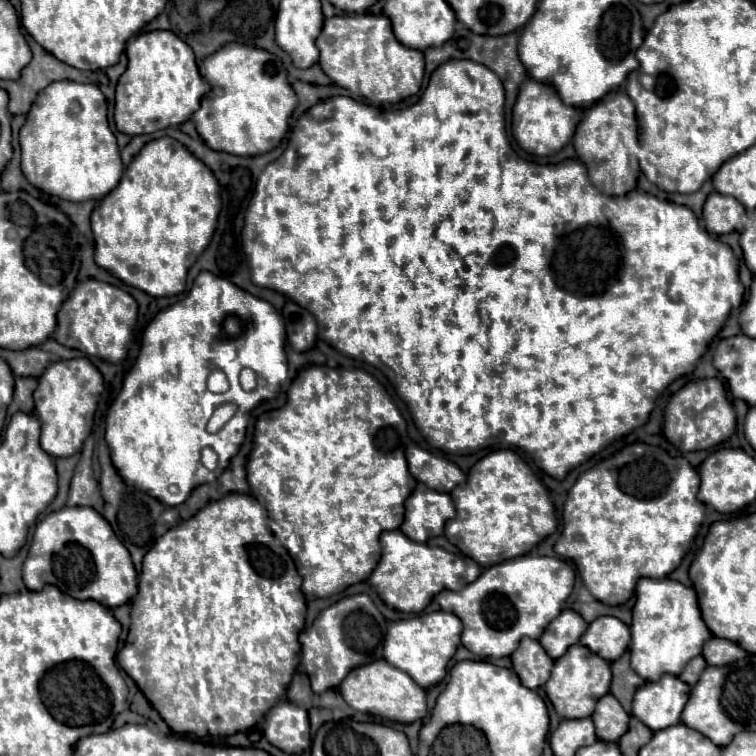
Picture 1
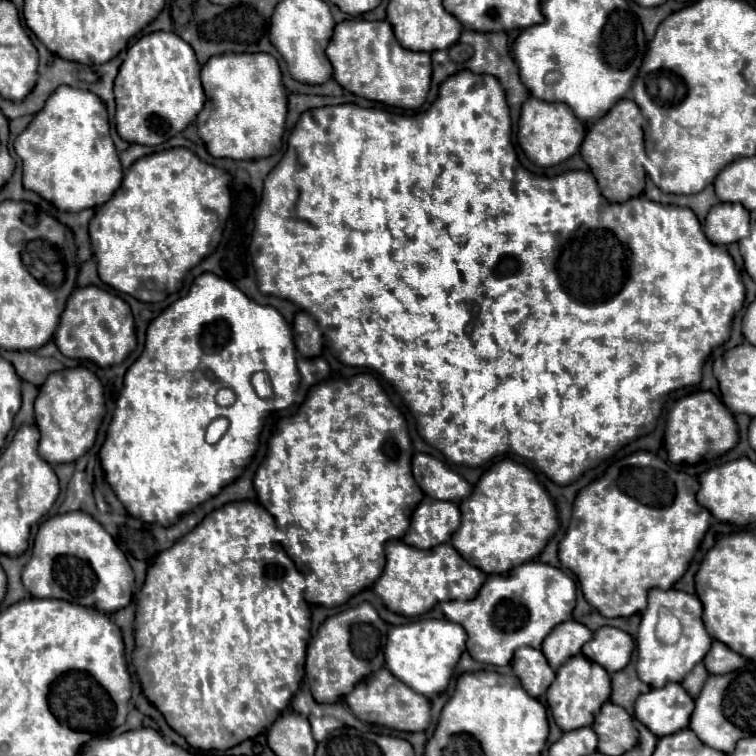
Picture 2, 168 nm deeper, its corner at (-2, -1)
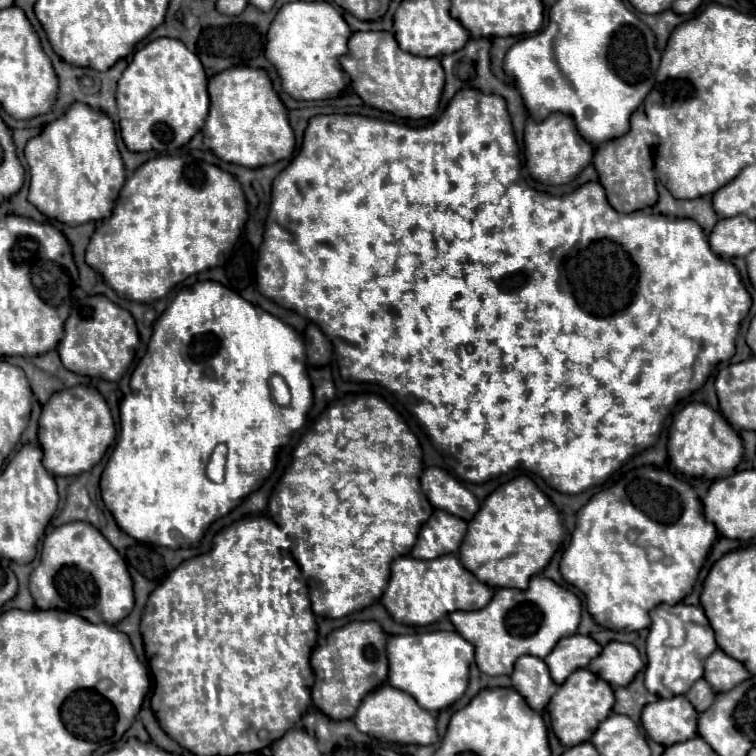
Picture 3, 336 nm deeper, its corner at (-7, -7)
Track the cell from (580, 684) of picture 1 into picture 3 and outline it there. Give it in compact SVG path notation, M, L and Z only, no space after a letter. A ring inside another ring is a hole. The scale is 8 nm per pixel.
M580 668L568 676L564 684L558 686L556 696L552 696L548 710L550 710L550 720L552 720L552 730L558 736L558 740L564 746L580 744L584 740L592 738L592 732L598 728L598 724L608 718L614 706L614 690L606 680L600 680L594 672L588 668Z

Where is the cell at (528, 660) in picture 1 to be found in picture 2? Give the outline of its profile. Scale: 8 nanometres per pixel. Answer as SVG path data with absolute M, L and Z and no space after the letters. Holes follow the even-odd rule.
M523 646L515 650L511 668L515 676L521 680L527 694L531 694L533 698L539 698L541 694L545 694L547 686L551 686L551 682L555 680L555 672L547 664L543 652L531 646Z

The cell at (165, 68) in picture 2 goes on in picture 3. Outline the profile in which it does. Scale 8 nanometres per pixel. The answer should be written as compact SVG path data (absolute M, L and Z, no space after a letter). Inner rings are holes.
M156 38L134 54L118 80L116 102L120 112L120 134L130 152L174 152L204 126L208 116L210 100L202 62L184 42Z

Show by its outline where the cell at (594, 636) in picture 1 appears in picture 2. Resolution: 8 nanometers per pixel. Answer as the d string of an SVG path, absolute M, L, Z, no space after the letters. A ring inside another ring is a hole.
M603 626L595 632L593 640L583 646L585 658L599 662L609 674L623 670L633 654L633 640L627 632L611 626Z

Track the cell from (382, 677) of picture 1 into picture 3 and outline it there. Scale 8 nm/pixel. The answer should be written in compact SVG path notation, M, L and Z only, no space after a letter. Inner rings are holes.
M384 682L380 688L372 690L360 704L358 712L354 714L354 722L360 732L384 740L384 742L398 742L398 744L434 744L438 740L436 732L436 718L428 710L420 708L420 704L408 694L398 688L392 688Z

